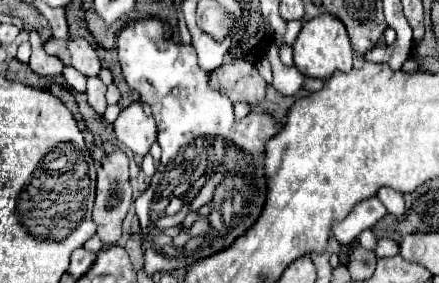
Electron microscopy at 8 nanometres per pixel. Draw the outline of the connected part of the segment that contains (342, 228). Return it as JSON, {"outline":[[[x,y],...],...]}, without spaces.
{"outline":[[[377,196],[367,198],[359,202],[343,222],[337,222],[333,226],[333,236],[341,244],[351,244],[365,228],[373,228],[385,214],[387,210]]]}

